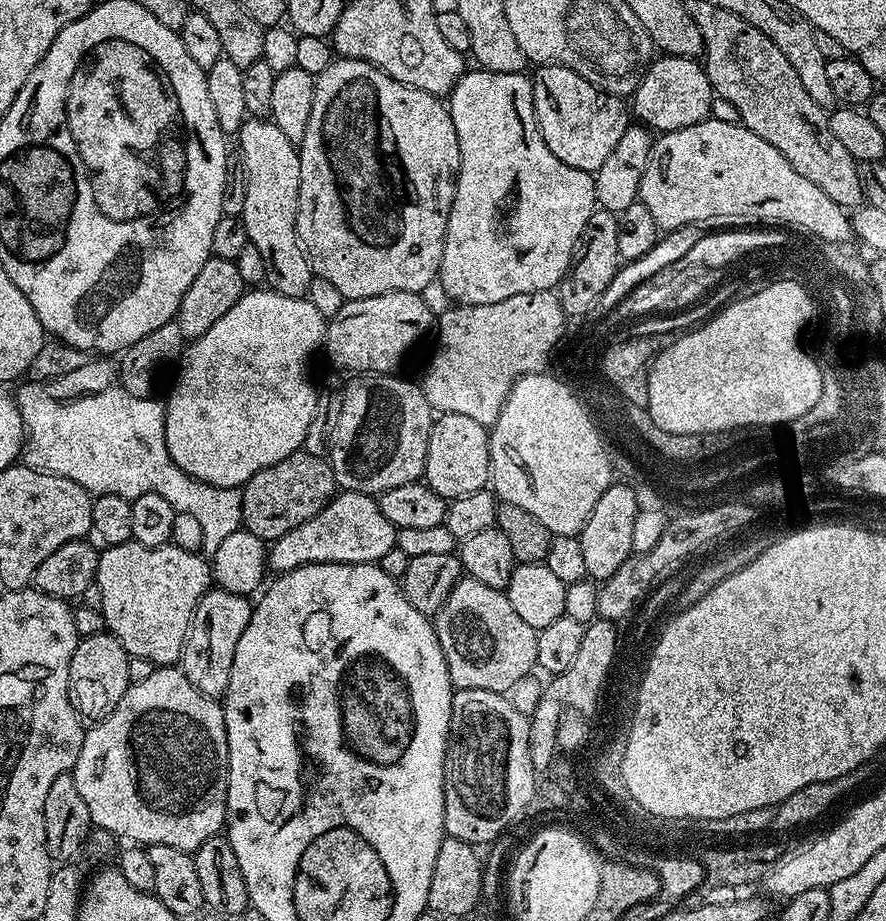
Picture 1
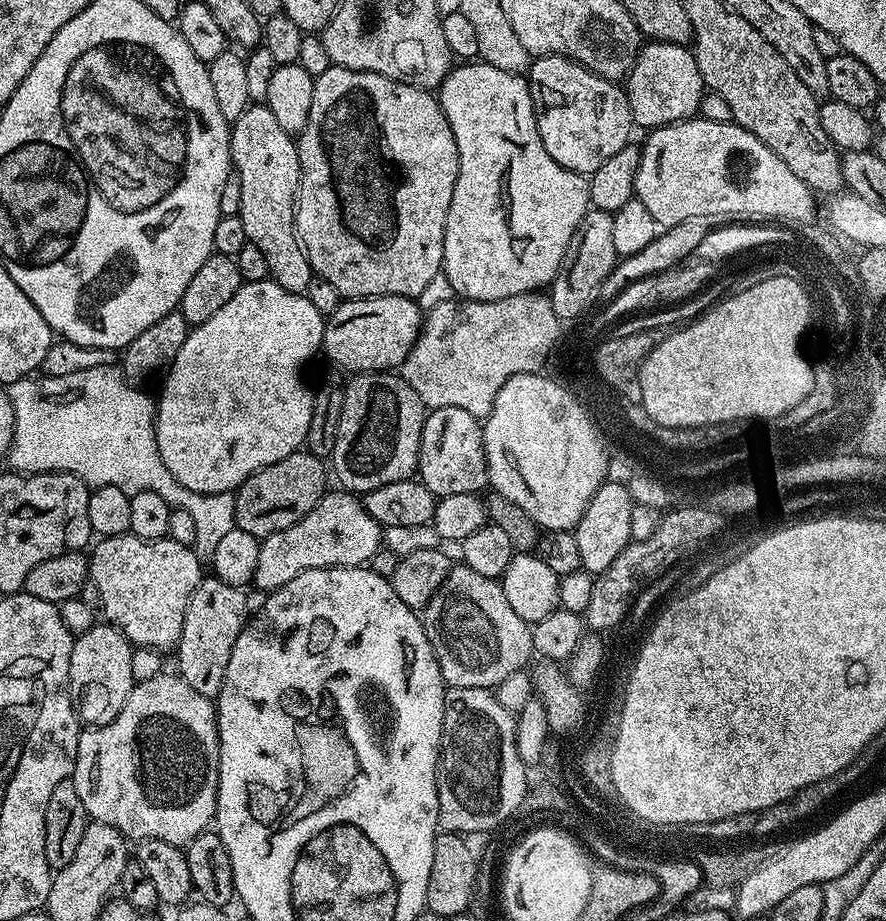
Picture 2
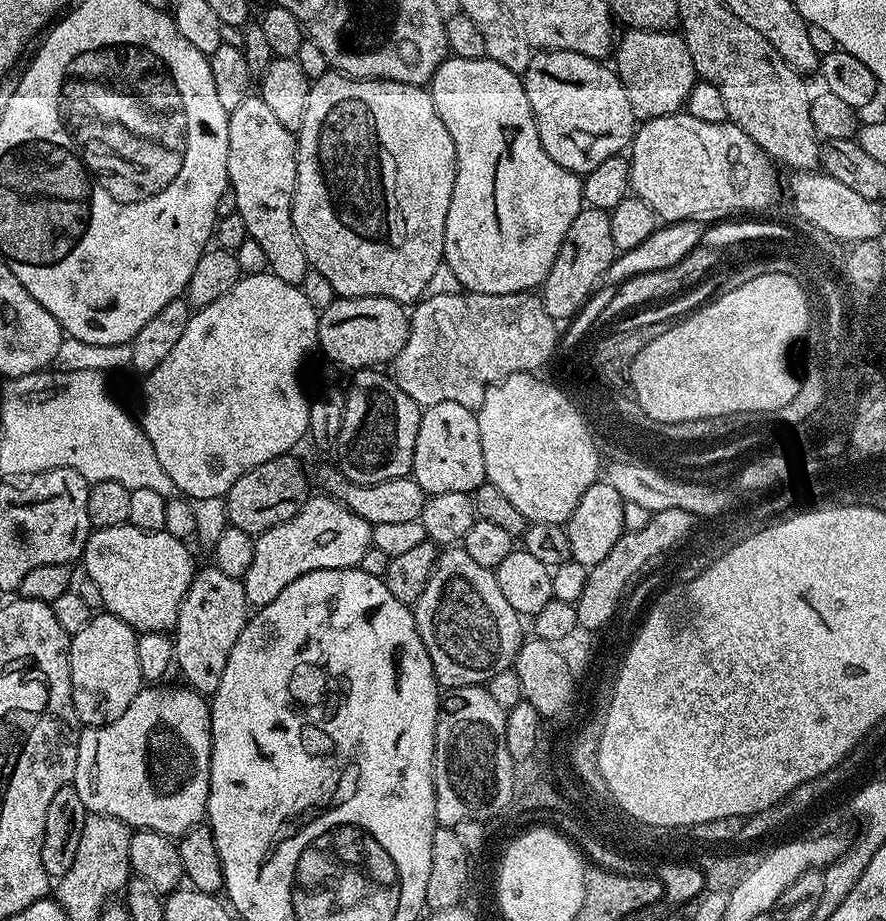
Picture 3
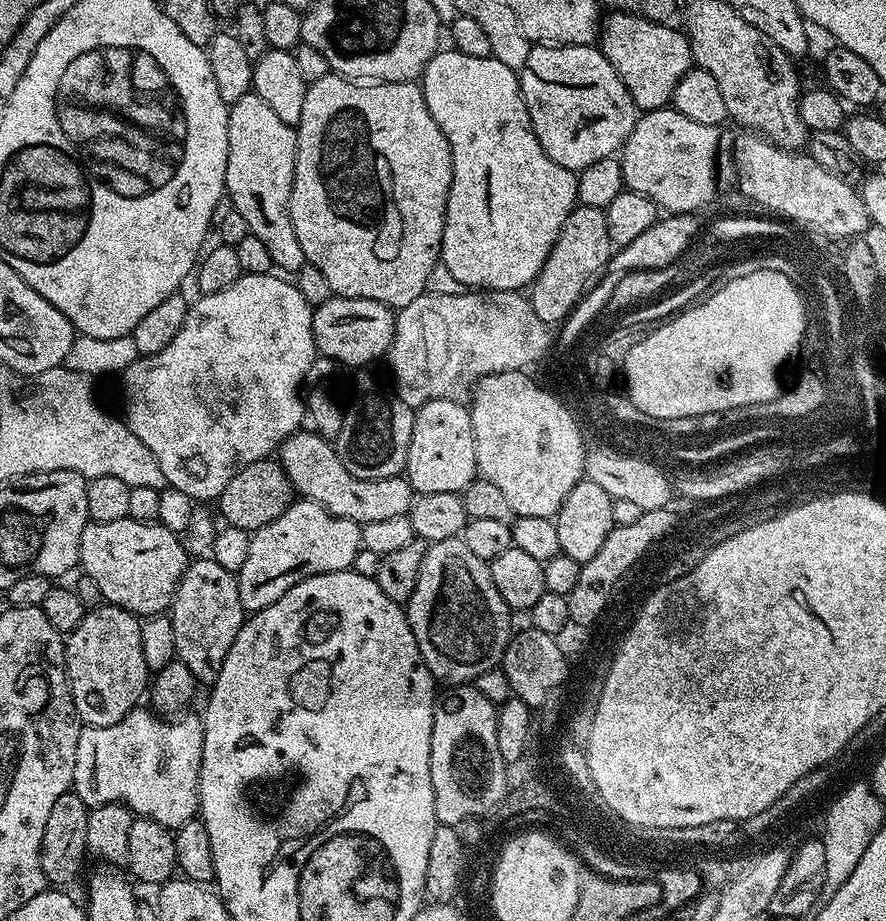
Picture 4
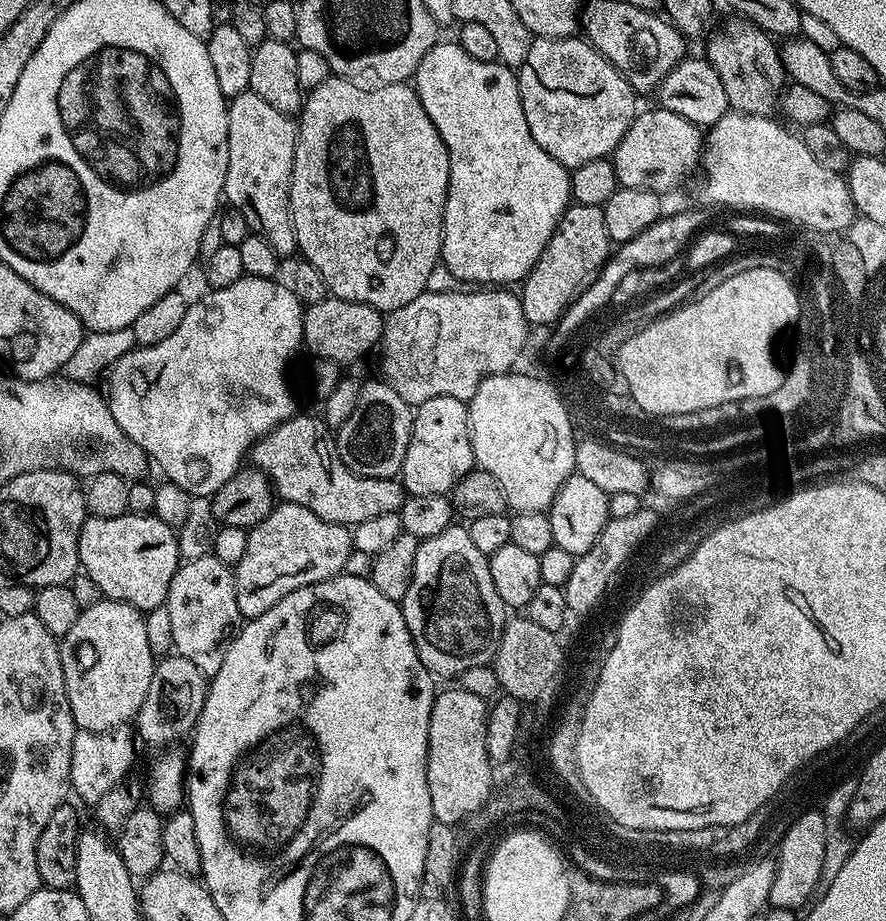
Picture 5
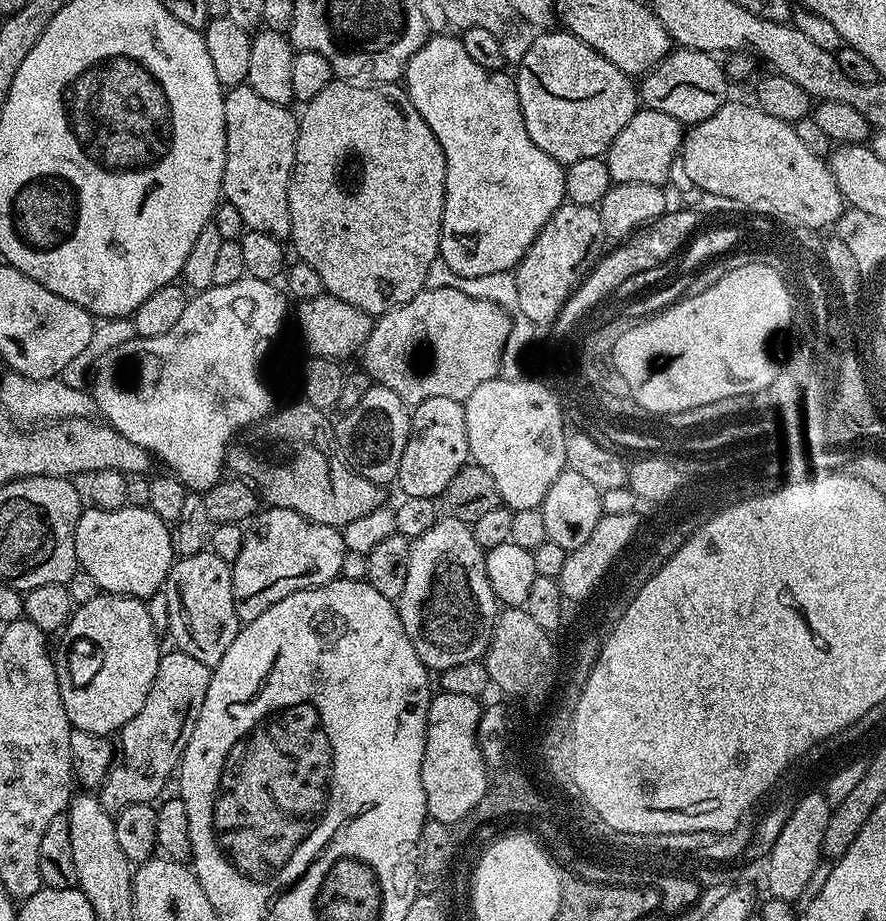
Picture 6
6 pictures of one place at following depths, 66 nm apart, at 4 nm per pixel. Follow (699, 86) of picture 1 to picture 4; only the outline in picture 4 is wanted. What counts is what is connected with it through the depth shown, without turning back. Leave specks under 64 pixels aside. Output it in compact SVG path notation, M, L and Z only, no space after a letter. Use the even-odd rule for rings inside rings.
M612 10L603 17L600 26L598 47L610 62L610 66L614 66L618 78L622 78L630 98L635 102L637 109L641 113L653 112L659 108L669 107L679 80L694 68L691 42L679 27L678 29L671 28L670 25L671 23L668 22L647 20L641 16L634 15L632 12L617 12Z

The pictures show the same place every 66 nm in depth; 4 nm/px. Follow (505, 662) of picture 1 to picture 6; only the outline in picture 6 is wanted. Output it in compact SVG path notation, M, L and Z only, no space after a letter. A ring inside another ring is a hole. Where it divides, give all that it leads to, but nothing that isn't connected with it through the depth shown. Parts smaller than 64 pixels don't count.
M451 514L445 515L445 520L436 518L424 534L411 541L411 546L406 566L406 587L400 595L398 611L418 658L437 673L445 672L450 666L462 666L462 662L483 661L498 615L498 601L494 590L490 590L490 578L486 578L485 549L474 542L471 527L455 520Z

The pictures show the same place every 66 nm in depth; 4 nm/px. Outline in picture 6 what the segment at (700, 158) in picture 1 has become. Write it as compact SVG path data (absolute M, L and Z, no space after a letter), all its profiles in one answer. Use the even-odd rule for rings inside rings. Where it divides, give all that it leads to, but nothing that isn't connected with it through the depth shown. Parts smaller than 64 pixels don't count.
M644 106L622 126L618 138L606 153L610 178L613 184L626 182L646 182L663 185L669 179L672 163L682 147L682 124L670 114Z

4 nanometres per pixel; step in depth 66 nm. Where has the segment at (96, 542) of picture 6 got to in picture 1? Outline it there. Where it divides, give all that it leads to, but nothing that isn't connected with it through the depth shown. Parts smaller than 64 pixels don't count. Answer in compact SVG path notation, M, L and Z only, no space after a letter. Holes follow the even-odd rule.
M130 539L122 545L107 546L100 552L95 584L102 590L105 629L122 642L128 655L150 658L150 662L158 666L172 666L184 655L184 643L198 602L213 587L214 581L212 565L200 552L187 552L171 542L161 548L151 548Z

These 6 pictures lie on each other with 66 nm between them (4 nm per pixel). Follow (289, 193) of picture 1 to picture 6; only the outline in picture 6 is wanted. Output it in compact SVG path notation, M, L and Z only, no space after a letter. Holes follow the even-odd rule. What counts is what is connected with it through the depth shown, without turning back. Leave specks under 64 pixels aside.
M247 82L238 85L236 88L230 88L224 94L224 121L226 122L226 166L224 167L224 186L222 196L229 204L233 204L238 209L238 214L242 214L242 222L245 229L262 234L270 234L275 240L281 242L287 241L292 235L292 223L290 222L290 206L288 205L288 183L292 181L292 173L296 166L296 143L300 133L300 125L295 115L288 113L289 109L282 104L266 102Z

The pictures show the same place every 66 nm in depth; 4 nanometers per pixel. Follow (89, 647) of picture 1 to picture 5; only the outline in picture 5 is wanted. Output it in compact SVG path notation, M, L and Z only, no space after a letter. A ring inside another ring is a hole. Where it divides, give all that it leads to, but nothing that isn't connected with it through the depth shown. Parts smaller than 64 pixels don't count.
M102 598L94 606L81 611L78 622L74 622L74 626L70 626L70 630L63 636L62 644L60 665L77 729L86 732L109 732L111 728L123 728L129 722L135 721L142 701L146 699L146 690L150 690L150 678L154 678L158 663L158 657L150 650L150 642L146 639L144 613L121 600ZM79 644L89 644L96 655L96 661L89 668L80 669L79 662L72 657L72 652L68 649L76 648Z

